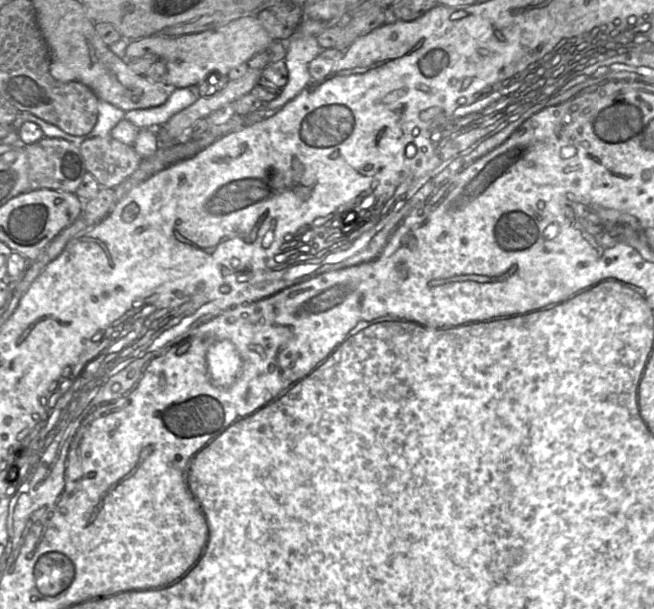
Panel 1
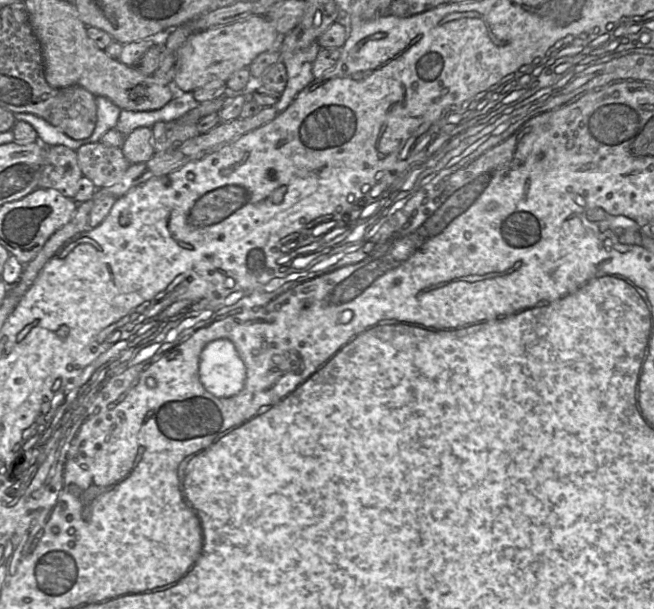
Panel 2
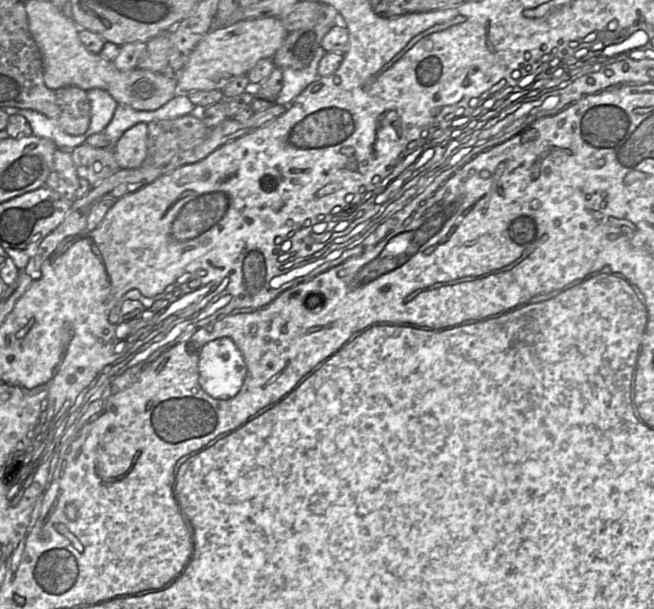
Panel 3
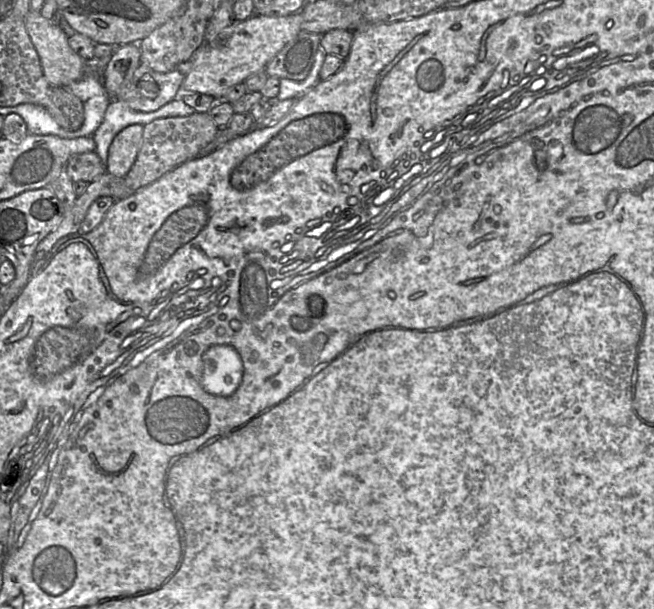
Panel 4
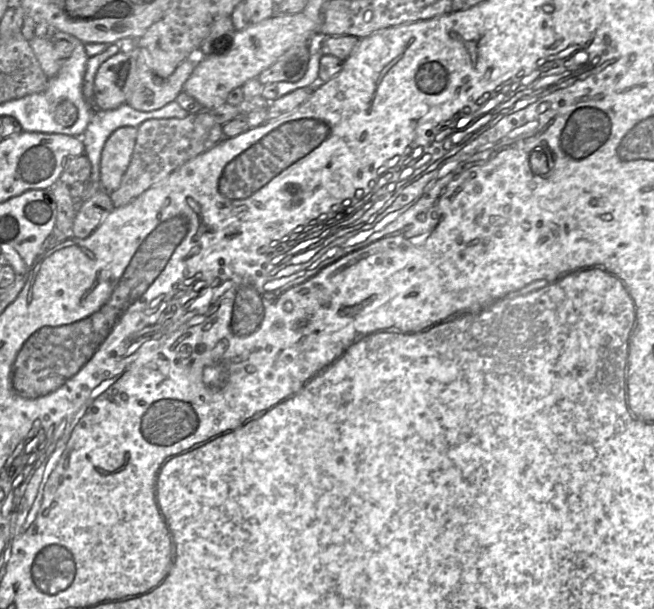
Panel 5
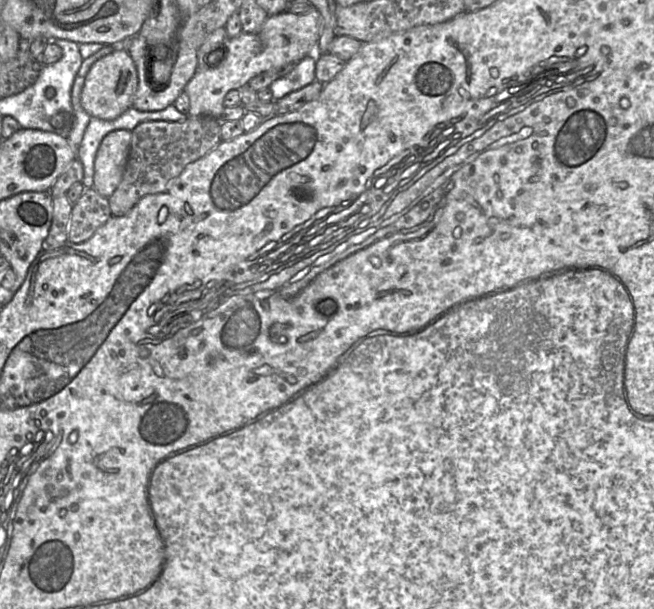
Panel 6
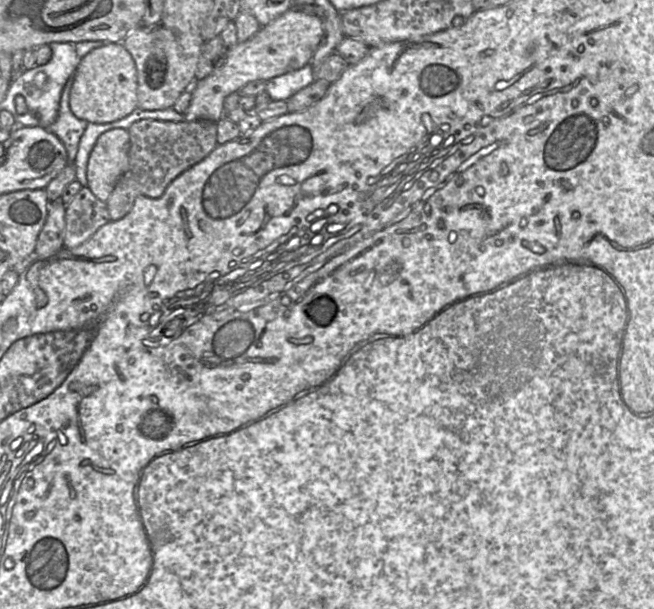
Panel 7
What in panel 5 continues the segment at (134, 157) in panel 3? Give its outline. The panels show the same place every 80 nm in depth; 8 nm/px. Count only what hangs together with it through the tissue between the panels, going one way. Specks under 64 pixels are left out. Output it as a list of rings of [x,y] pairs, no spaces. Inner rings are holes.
[[[131,126],[116,129],[106,140],[100,160],[100,184],[112,193],[120,186],[128,168],[137,137],[137,128]]]

